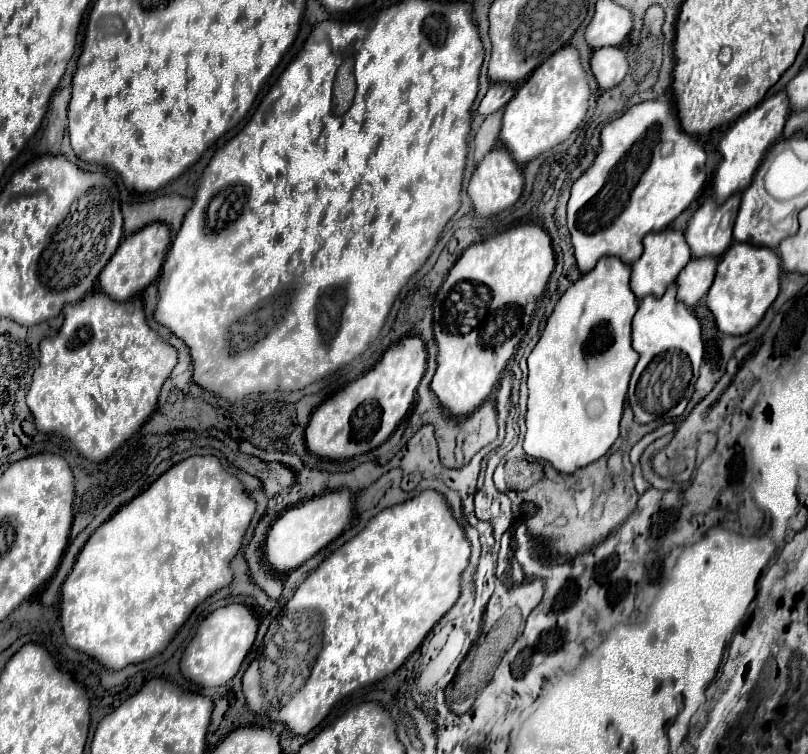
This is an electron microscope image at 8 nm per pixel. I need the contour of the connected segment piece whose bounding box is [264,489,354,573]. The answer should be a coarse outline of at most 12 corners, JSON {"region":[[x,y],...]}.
{"region":[[348,489],[290,507],[264,549],[278,573],[294,571],[342,535]]}

